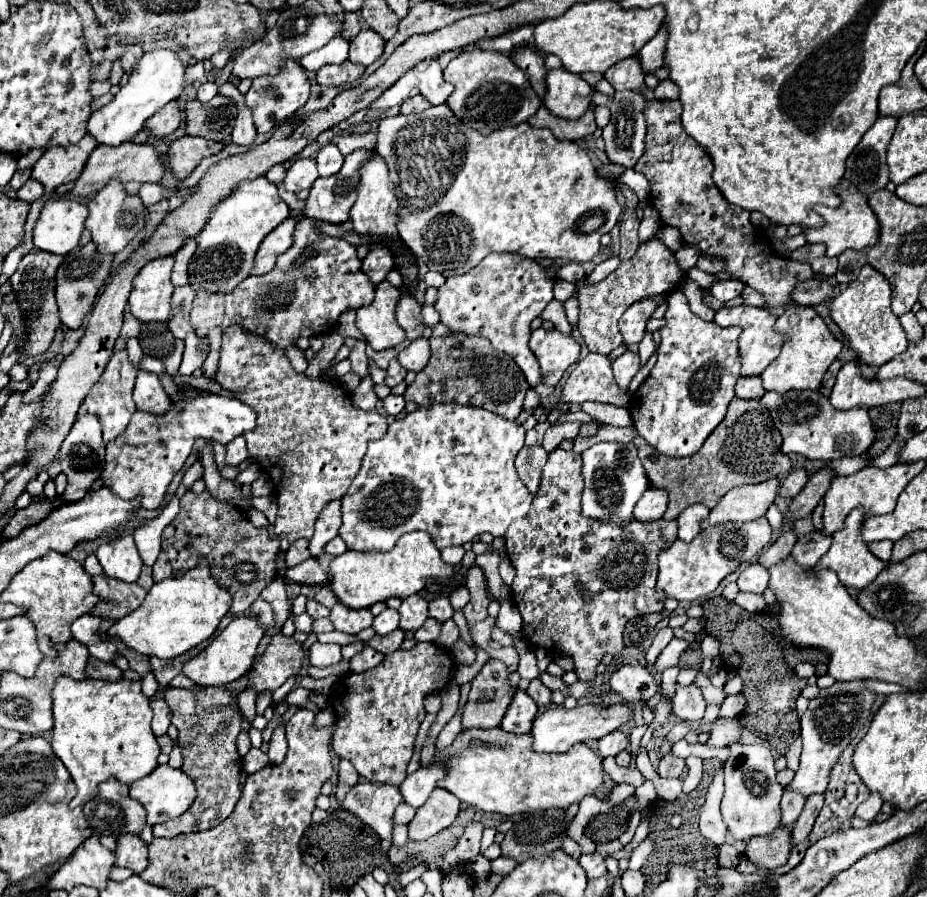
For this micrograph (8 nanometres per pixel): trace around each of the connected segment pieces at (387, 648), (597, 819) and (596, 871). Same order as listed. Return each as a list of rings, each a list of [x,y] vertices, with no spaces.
[[[398,628],[398,630],[394,630],[392,634],[386,634],[386,636],[378,636],[378,634],[376,634],[376,636],[370,638],[366,644],[368,644],[370,648],[382,652],[382,654],[392,654],[394,650],[400,648],[402,640],[404,640],[404,632]]]
[[[630,796],[626,798],[622,804],[614,806],[612,810],[608,810],[606,814],[598,814],[598,816],[592,816],[584,834],[594,840],[596,844],[604,844],[606,840],[614,840],[618,838],[622,832],[628,830],[628,822],[630,822],[630,816],[638,810],[638,800],[636,796]]]
[[[596,852],[596,854],[582,854],[582,858],[578,860],[580,866],[586,870],[588,878],[598,878],[598,876],[604,876],[608,870],[606,870],[606,862],[604,858]]]

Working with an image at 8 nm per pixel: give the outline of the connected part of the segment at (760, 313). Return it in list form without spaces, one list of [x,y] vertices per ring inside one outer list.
[[[734,306],[734,308],[720,308],[714,316],[714,322],[718,326],[740,326],[742,334],[738,338],[740,344],[740,362],[742,362],[742,376],[762,374],[762,370],[780,354],[780,348],[786,340],[786,334],[774,330],[776,316],[770,314],[766,308],[754,308],[754,306]]]

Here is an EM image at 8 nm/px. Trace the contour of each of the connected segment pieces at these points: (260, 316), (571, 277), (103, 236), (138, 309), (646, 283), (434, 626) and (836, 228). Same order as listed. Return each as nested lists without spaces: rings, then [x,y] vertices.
[[[302,218],[294,230],[294,244],[280,254],[276,266],[264,276],[248,276],[232,294],[198,290],[190,320],[196,336],[208,338],[212,328],[240,326],[244,332],[262,336],[272,346],[286,350],[298,338],[328,332],[340,314],[366,306],[374,300],[374,286],[360,272],[356,248],[344,240],[330,238],[316,228],[316,220]]]
[[[578,262],[562,264],[558,270],[558,278],[566,280],[566,282],[580,282],[580,280],[584,280],[584,276],[586,276],[586,272]]]
[[[114,178],[100,192],[96,192],[96,196],[92,200],[80,198],[80,202],[86,204],[90,210],[90,216],[86,218],[86,228],[90,230],[92,240],[98,244],[98,252],[104,252],[104,254],[120,252],[138,234],[138,230],[144,228],[146,208],[142,204],[142,200],[138,200],[138,196],[128,194],[124,190],[124,186],[120,186],[118,178]]]
[[[158,258],[148,262],[134,278],[130,292],[130,312],[140,322],[168,322],[172,316],[170,298],[174,286],[170,282],[174,258]]]
[[[652,238],[640,246],[634,258],[622,262],[606,280],[586,286],[580,286],[580,320],[578,330],[588,346],[590,352],[600,352],[608,356],[614,348],[622,346],[622,334],[618,332],[618,320],[626,312],[626,308],[646,296],[658,296],[658,294],[670,294],[674,292],[678,282],[678,288],[684,282],[684,274],[680,274],[680,268],[676,264],[674,254],[658,240]]]
[[[428,618],[428,620],[424,622],[424,626],[422,626],[420,630],[416,630],[416,636],[414,636],[414,638],[416,638],[418,642],[436,642],[438,636],[440,636],[440,628],[442,628],[440,622]]]
[[[842,182],[838,186],[838,194],[842,198],[842,206],[840,208],[820,208],[822,218],[826,220],[826,224],[822,228],[814,228],[814,230],[806,230],[806,238],[810,244],[822,242],[828,246],[828,256],[840,256],[844,250],[848,248],[856,248],[856,250],[864,250],[868,246],[874,246],[880,240],[880,224],[876,214],[872,212],[872,208],[868,206],[868,196],[862,196],[860,190],[856,190],[856,184],[848,184]]]

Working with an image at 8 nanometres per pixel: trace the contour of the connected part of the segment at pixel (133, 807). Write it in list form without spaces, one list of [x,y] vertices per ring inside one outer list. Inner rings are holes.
[[[110,778],[104,784],[100,784],[98,796],[94,796],[90,802],[84,804],[84,814],[88,818],[88,826],[92,828],[92,834],[98,836],[100,842],[106,844],[110,850],[114,850],[116,838],[120,834],[140,834],[142,828],[146,826],[144,806],[140,806],[140,802],[130,798],[128,786],[120,784],[116,778]]]

